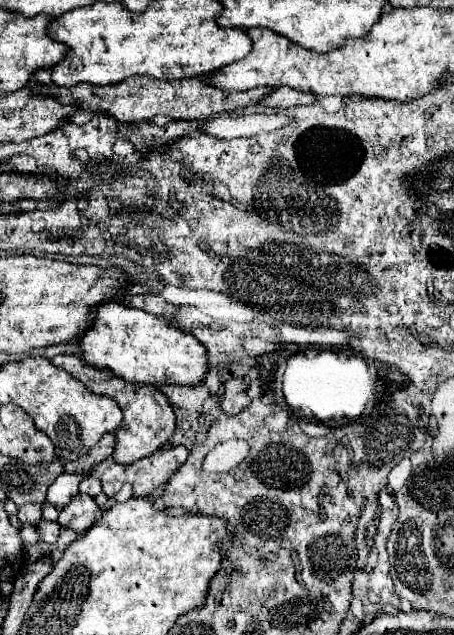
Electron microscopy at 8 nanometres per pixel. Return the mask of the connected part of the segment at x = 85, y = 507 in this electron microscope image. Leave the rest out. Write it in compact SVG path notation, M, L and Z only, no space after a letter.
M79 493L65 509L61 509L57 523L63 529L71 529L77 535L81 535L85 529L89 529L95 523L97 511L99 511L99 507L97 507L95 499Z

